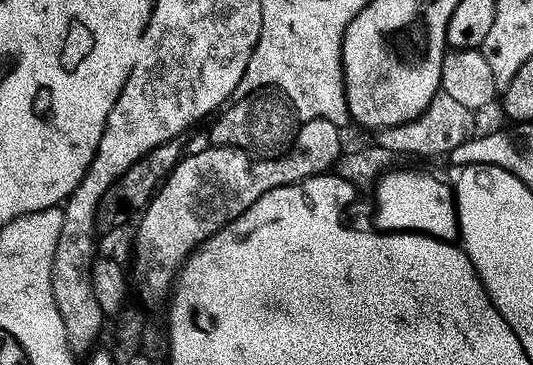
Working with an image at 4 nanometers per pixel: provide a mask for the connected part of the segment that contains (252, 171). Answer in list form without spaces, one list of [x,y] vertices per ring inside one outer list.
[[[309,119],[297,130],[292,150],[279,157],[253,157],[237,147],[211,145],[205,146],[205,151],[196,151],[193,155],[185,154],[144,208],[134,227],[134,259],[136,263],[140,262],[140,267],[144,270],[145,297],[152,303],[158,302],[160,298],[163,300],[173,290],[176,276],[189,256],[227,223],[234,222],[242,212],[250,209],[250,205],[254,205],[254,201],[258,201],[262,193],[270,193],[270,189],[288,187],[291,183],[303,183],[319,177],[337,164],[342,156],[340,134],[341,128],[335,127],[330,121]]]

